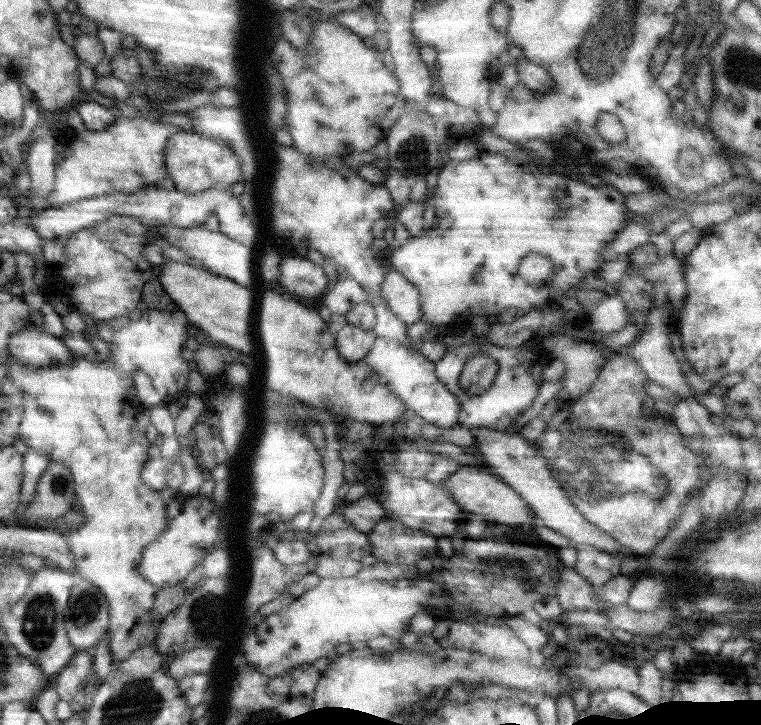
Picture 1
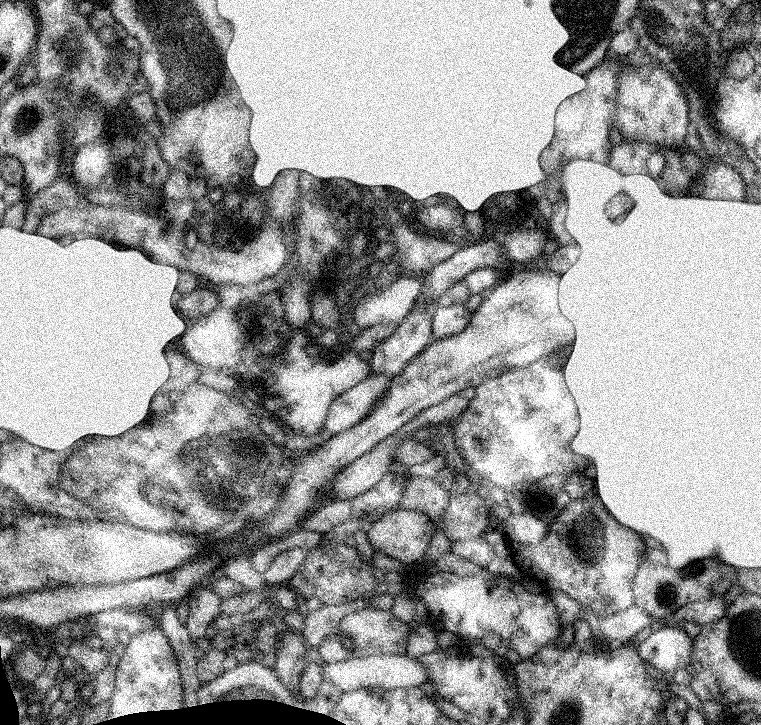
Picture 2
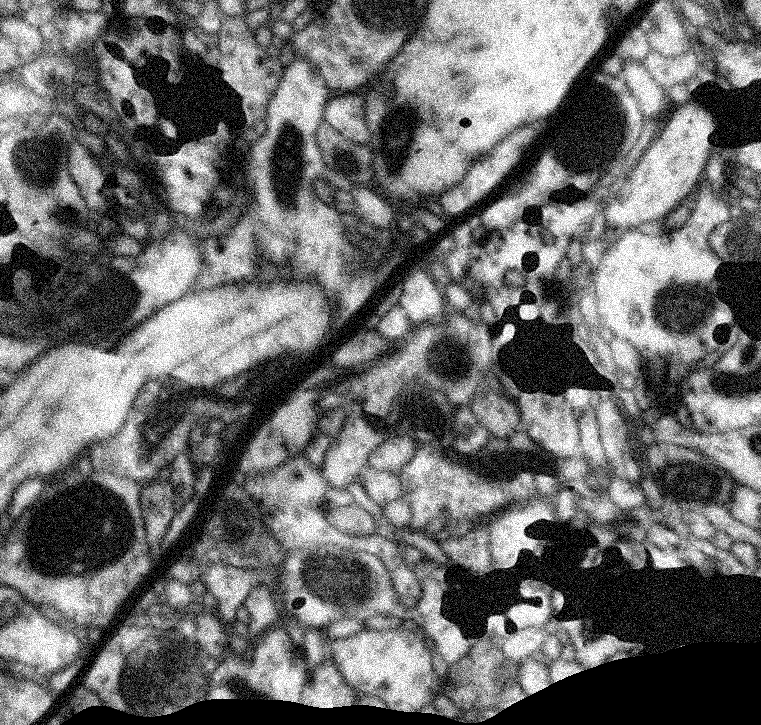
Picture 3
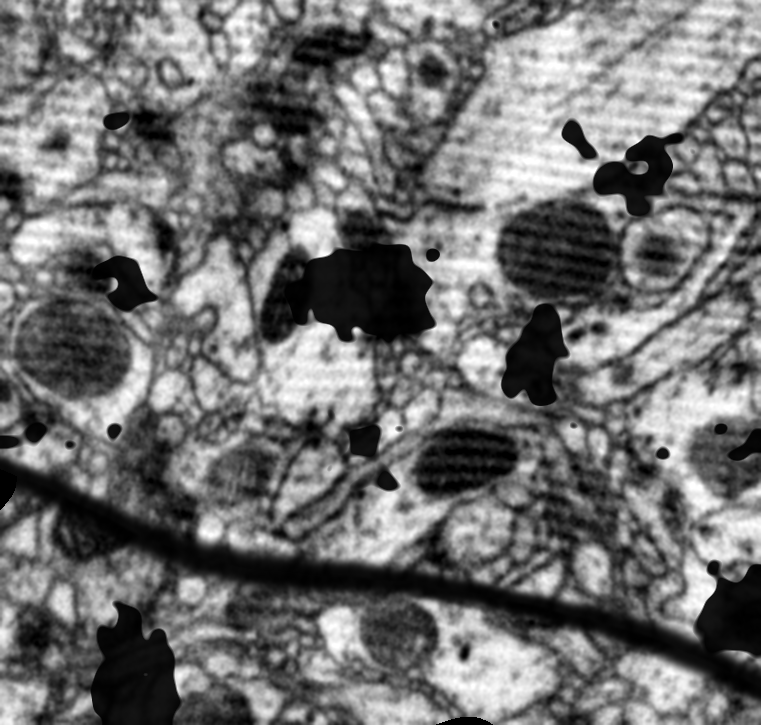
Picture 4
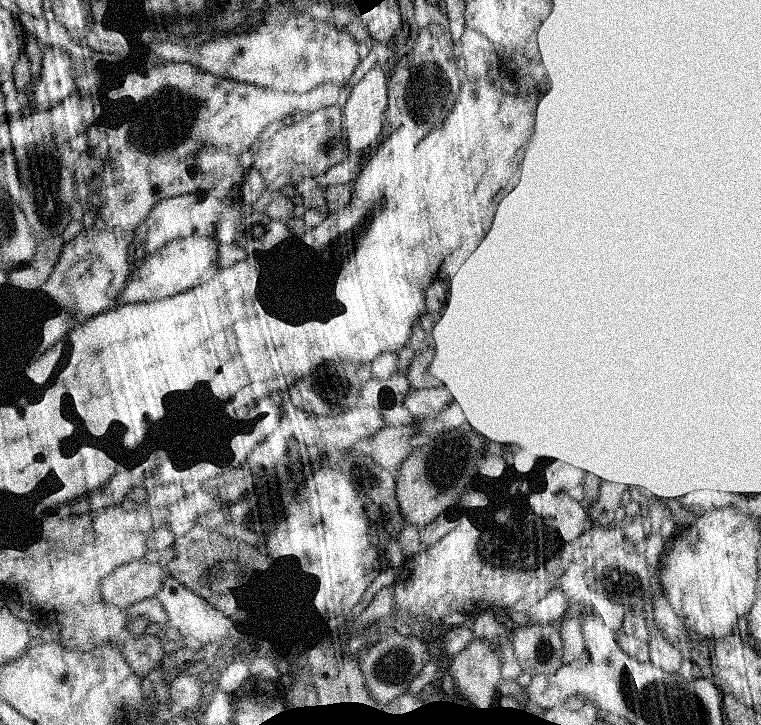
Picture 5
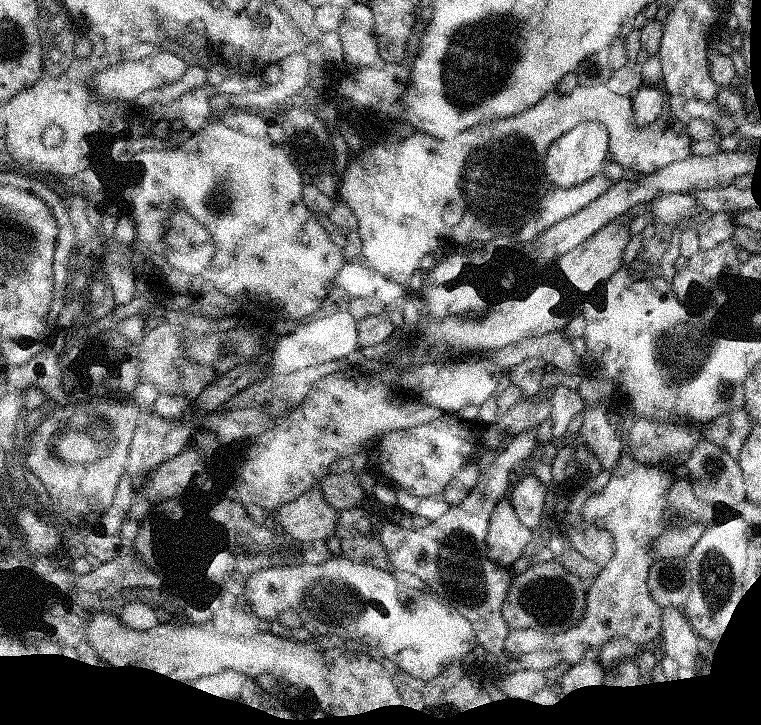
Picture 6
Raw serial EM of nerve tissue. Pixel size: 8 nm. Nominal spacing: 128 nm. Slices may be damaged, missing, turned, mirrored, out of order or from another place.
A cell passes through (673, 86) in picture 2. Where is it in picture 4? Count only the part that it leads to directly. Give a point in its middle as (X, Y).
(658, 255)

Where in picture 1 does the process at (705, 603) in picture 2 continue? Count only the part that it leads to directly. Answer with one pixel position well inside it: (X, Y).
(187, 664)

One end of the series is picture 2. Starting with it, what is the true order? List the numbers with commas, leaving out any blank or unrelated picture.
2, 1, 6, 4, 3, 5

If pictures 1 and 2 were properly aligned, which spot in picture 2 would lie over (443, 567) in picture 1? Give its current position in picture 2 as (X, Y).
(381, 557)

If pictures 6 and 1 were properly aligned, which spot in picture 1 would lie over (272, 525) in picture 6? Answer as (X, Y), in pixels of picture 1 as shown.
(428, 549)

